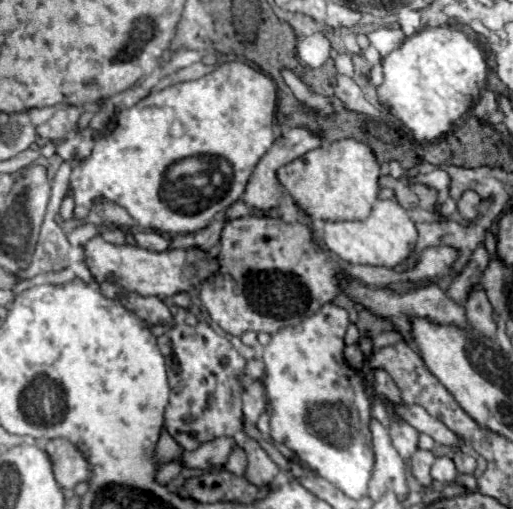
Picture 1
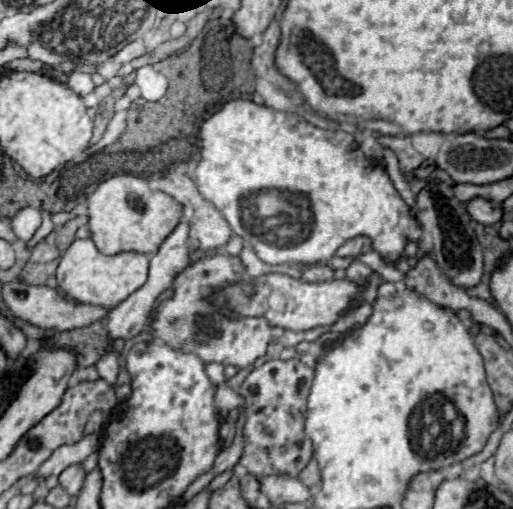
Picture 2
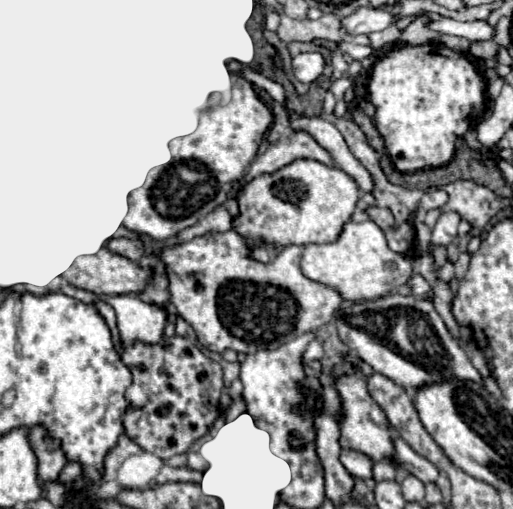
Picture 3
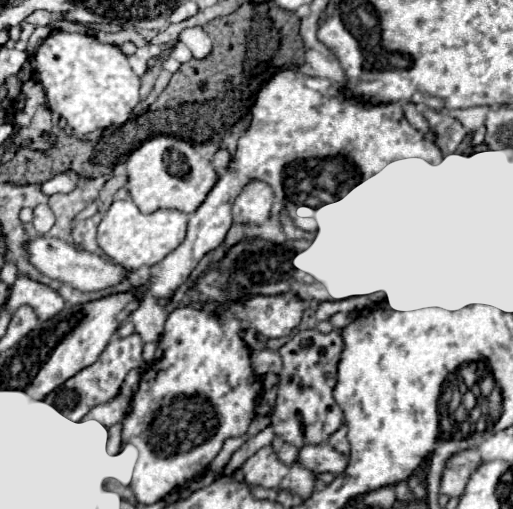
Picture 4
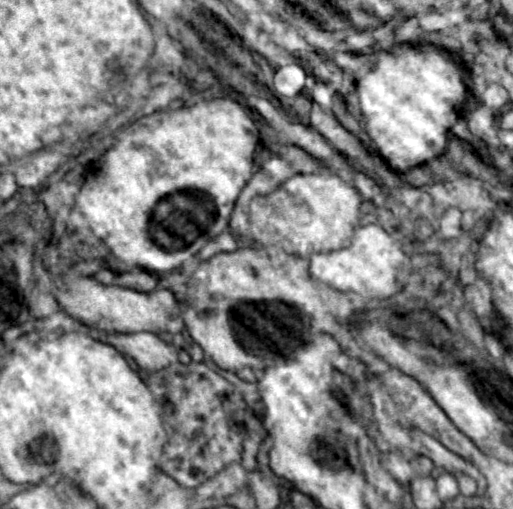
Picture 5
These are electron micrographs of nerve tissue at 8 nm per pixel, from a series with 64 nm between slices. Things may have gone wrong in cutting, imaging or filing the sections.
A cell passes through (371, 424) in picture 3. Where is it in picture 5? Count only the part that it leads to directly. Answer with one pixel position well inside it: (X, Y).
(394, 431)

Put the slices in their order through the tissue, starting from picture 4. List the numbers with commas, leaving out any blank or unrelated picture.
4, 2, 1, 5, 3

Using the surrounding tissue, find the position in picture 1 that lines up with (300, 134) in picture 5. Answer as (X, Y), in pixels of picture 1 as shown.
(322, 105)

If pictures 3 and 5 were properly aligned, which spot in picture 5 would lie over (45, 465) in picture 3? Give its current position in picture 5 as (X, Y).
(80, 508)

